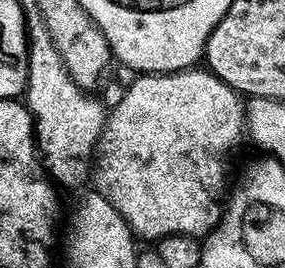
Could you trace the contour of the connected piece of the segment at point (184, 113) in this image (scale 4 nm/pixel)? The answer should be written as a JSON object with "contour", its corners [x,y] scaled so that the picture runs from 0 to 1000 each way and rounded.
{"contour":[[[695,265],[474,284],[365,455],[351,515],[354,701],[442,821],[460,873],[502,884],[512,907],[551,907],[586,884],[709,892],[747,873],[779,832],[800,750],[793,687],[807,675],[793,642],[835,522],[856,511],[856,407],[839,351],[768,287],[733,265],[681,269]]]}

